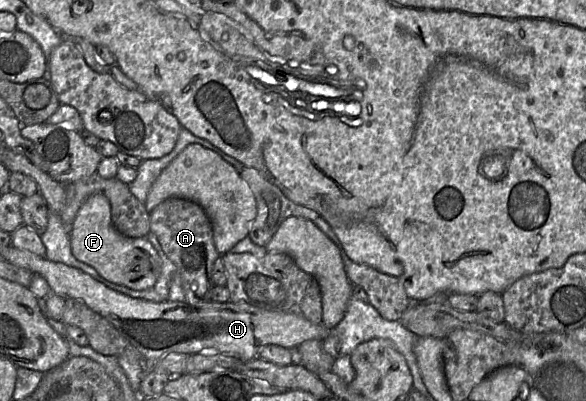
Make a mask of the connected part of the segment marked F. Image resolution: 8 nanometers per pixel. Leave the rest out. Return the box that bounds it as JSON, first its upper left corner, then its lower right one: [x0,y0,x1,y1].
[70,193,161,290]

